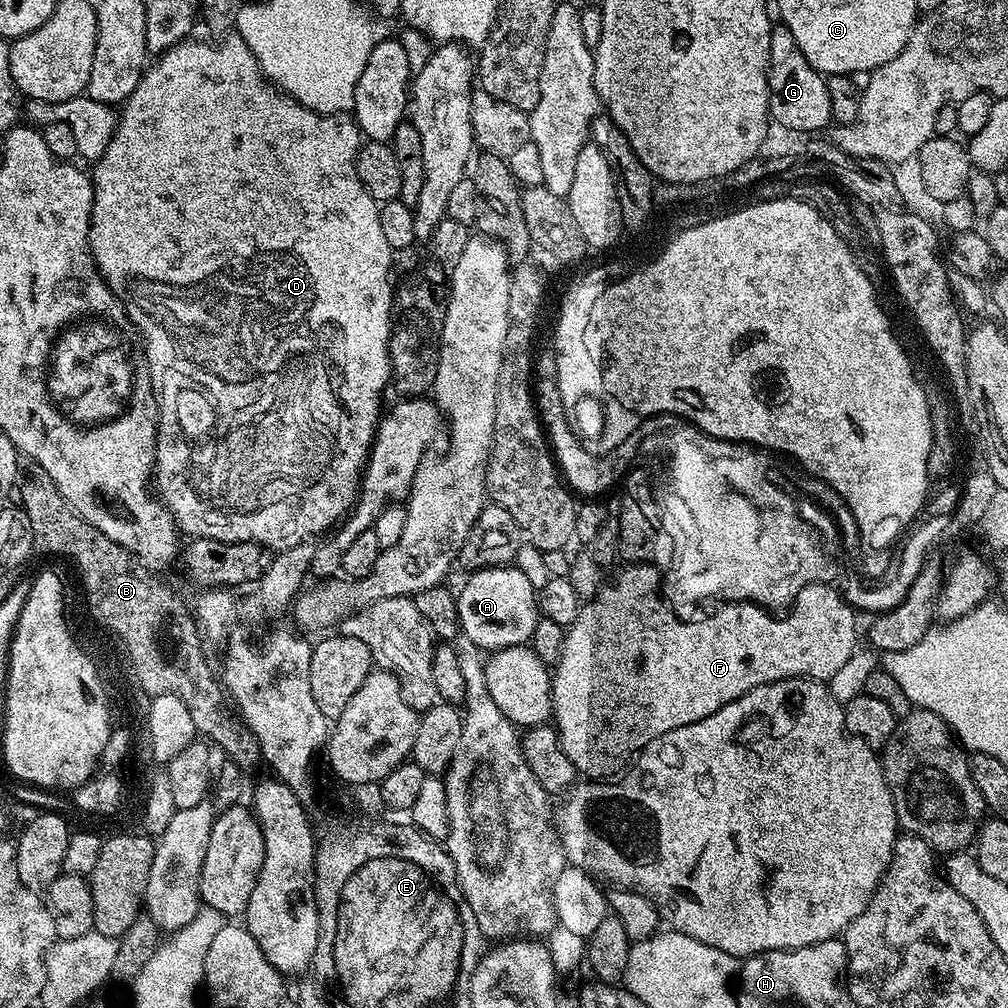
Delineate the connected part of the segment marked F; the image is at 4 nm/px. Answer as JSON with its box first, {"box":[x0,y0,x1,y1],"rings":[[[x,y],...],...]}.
{"box":[552,562,856,778],"rings":[[[632,562],[624,568],[616,577],[605,583],[595,597],[579,609],[579,616],[572,624],[568,625],[564,634],[564,645],[560,651],[560,657],[555,660],[555,668],[552,672],[552,714],[554,727],[560,733],[560,745],[575,766],[577,773],[586,775],[588,778],[608,778],[615,768],[620,768],[628,759],[633,759],[637,750],[643,749],[652,740],[670,730],[678,730],[678,726],[690,726],[710,714],[714,714],[722,706],[742,698],[750,690],[754,690],[763,684],[773,684],[779,680],[790,680],[794,676],[802,676],[819,680],[821,682],[831,681],[831,676],[836,676],[848,664],[852,651],[856,648],[856,617],[851,604],[839,591],[832,589],[825,582],[817,582],[806,586],[806,590],[800,593],[798,606],[791,609],[792,616],[785,620],[775,620],[771,611],[765,610],[758,604],[734,604],[725,603],[713,616],[705,620],[692,620],[693,618],[681,618],[672,611],[662,595],[662,575],[652,562]]]}

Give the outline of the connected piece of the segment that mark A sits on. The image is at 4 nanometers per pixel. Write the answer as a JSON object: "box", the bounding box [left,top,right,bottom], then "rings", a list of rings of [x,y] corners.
{"box":[456,566,541,654],"rings":[[[497,566],[494,568],[478,568],[471,573],[472,576],[464,585],[461,586],[460,592],[456,596],[456,609],[460,619],[460,632],[474,646],[478,646],[485,653],[491,654],[519,644],[528,644],[534,634],[534,626],[538,626],[541,612],[538,603],[538,591],[530,584],[522,570],[515,566]]]}

